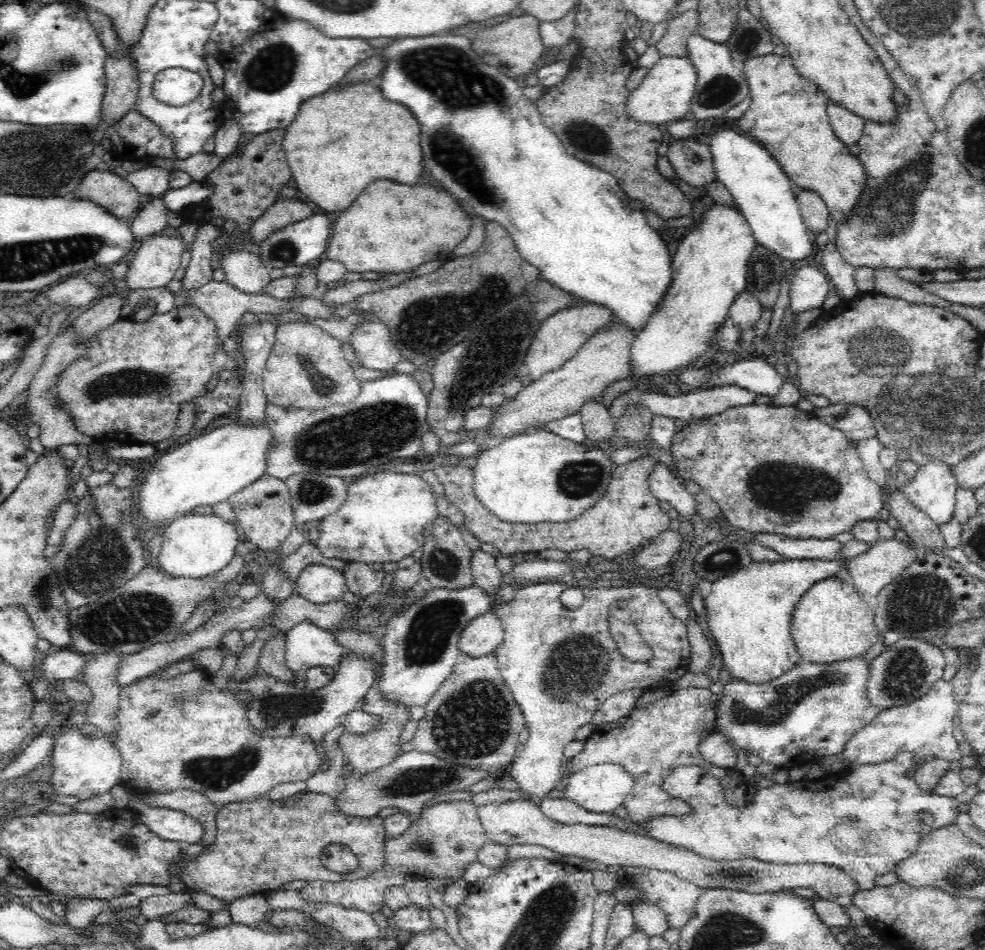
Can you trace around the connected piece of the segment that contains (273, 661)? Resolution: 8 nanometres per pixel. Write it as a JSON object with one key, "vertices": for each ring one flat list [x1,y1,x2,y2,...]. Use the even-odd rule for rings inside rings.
{"vertices":[[278,629,276,636,270,638,264,644,264,648,260,652,260,658,258,658,258,664,267,676,272,676,272,678,282,683,294,683,294,680,296,680,295,672,288,669,286,659,284,659,285,646,284,633]]}

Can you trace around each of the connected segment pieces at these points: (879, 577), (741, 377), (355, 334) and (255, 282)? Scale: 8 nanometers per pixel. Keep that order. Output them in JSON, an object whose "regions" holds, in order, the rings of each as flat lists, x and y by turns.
{"regions":[[[895,538,881,539,870,548,847,562,847,571,854,581,855,589,862,597,877,596,887,584,894,582,895,578,908,568,917,557,917,547,911,543,900,542]],[[768,359,738,361,716,372,711,372,710,380,702,384,702,389,736,384,758,396,774,396,782,386,782,375]],[[366,320,356,325,351,333,350,344,360,363,370,370,391,370,402,361,389,328,380,320]],[[230,252,221,259,221,268,226,274,226,282,233,285,237,290,244,293,260,294,265,292,265,287,273,282,269,276,270,268,265,267,264,263,250,252]]]}

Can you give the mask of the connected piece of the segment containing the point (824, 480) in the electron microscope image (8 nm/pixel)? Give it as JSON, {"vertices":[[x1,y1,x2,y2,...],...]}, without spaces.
{"vertices":[[771,403,732,406,732,408,726,408,724,412,688,424,681,431,678,431,673,439,674,442,672,442,669,451,672,455,675,473,680,474,685,481,694,481,702,492,708,494,719,504,724,519,728,520,732,526,738,526,746,532,779,534,804,540,808,538,828,540,836,534,851,532,852,527,857,522,876,520,876,515,882,508,881,500,884,488,881,488,867,475,857,447,841,430,818,420,818,417,812,416,811,413,802,412,797,406,774,406]]}

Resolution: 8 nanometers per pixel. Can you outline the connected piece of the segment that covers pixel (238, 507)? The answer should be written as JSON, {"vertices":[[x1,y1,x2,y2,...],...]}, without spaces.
{"vertices":[[262,475,258,480,255,480,250,486,243,488,241,492,230,496,228,500,236,513,237,524,243,540,250,541,256,546,259,553,266,553,269,550,278,550,281,548,283,540,288,538,290,530,294,526,294,509,291,502,291,495,288,485,283,480,272,476]]}

